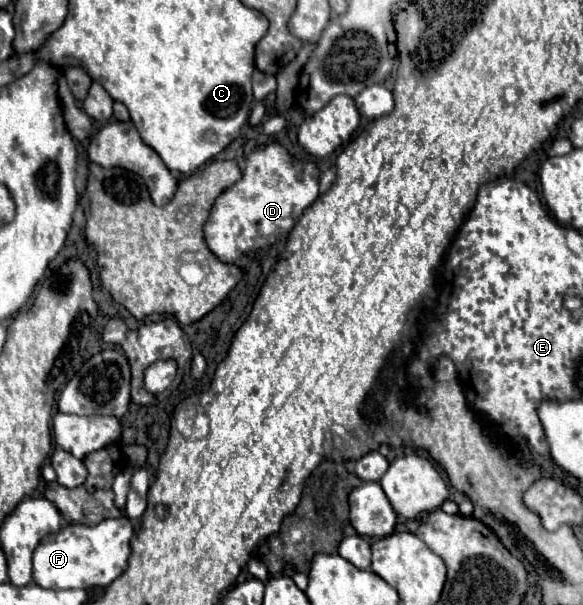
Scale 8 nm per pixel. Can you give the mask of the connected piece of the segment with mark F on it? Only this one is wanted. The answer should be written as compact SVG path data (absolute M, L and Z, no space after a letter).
M126 516L104 518L94 526L84 524L66 524L56 534L48 534L40 540L32 556L32 576L34 582L42 588L82 588L108 586L126 570L126 560L130 556L130 538L132 522Z

